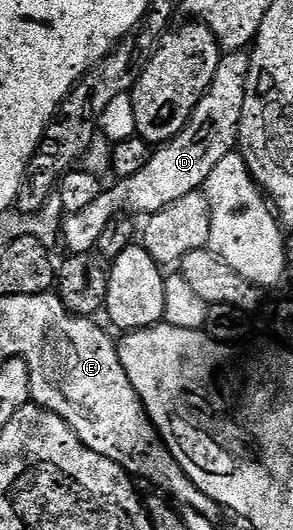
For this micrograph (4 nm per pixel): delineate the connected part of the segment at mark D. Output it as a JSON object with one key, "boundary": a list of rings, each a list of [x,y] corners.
{"boundary":[[[242,50],[224,53],[219,59],[213,84],[209,84],[209,88],[203,93],[183,131],[176,138],[171,138],[158,148],[152,149],[141,172],[133,172],[133,176],[118,179],[114,183],[116,186],[112,190],[111,187],[104,189],[103,194],[93,200],[93,204],[64,217],[61,242],[62,245],[68,246],[66,249],[70,253],[92,253],[96,249],[101,232],[105,231],[105,224],[109,223],[114,214],[156,214],[161,208],[173,204],[173,200],[181,200],[181,196],[196,193],[206,183],[209,172],[217,168],[217,163],[226,154],[236,149],[250,63],[250,53]]]}

